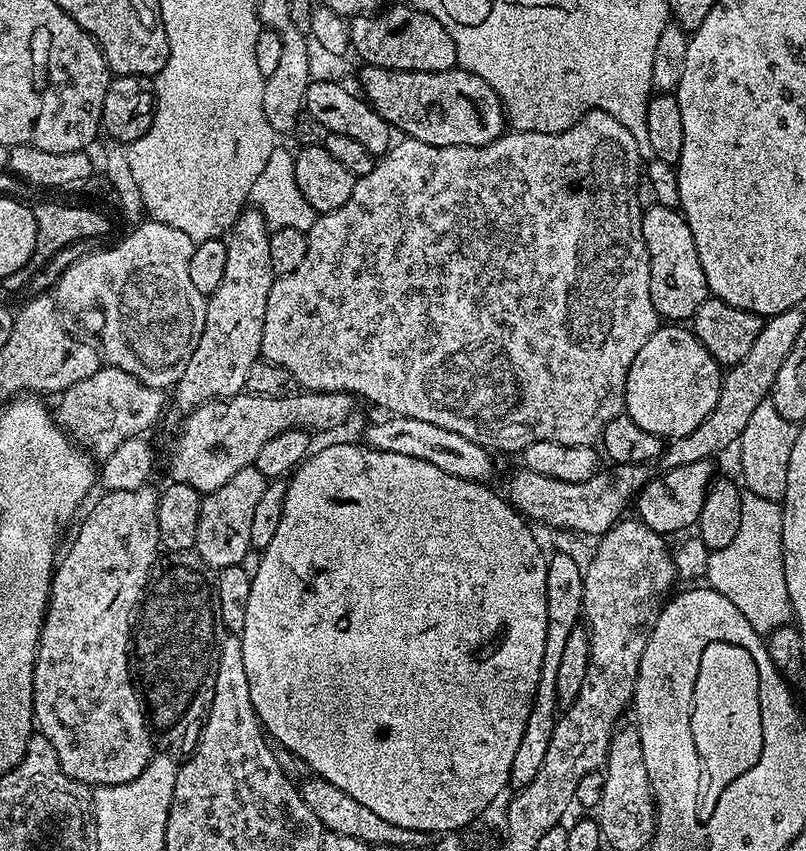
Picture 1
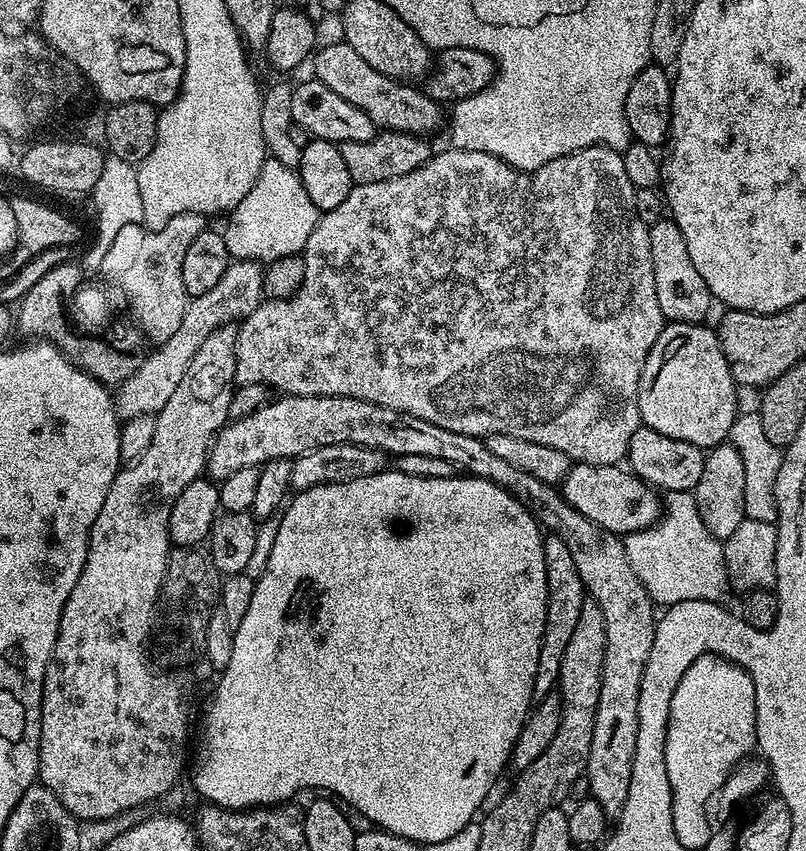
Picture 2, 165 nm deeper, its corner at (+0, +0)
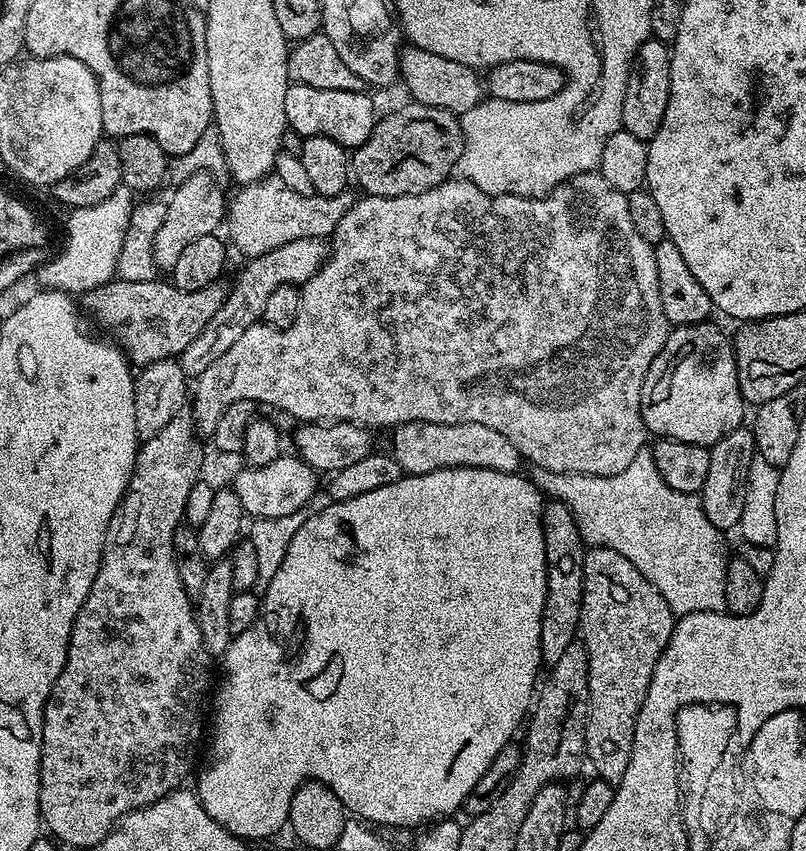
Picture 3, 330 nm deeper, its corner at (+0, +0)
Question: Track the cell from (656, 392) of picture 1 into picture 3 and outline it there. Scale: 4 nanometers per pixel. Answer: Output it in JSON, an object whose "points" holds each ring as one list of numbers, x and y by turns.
{"points":[[712,323,681,324,673,327,658,358,650,362,650,370,646,370,646,378,642,382,640,413,645,429,651,435,653,432,653,437,711,446,745,423,746,405,736,373,736,350,729,333,727,336,718,325]]}

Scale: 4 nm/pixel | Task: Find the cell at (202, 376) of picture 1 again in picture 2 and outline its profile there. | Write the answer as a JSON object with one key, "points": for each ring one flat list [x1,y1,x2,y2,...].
{"points":[[225,326,214,330,202,346,198,346,198,354,190,358,190,366,186,366,186,374,182,374,182,382,174,389,173,396,168,399,166,406,155,415,154,438,146,449,142,458,131,461,127,466,121,467,120,472,110,482,110,490,106,490,106,502,102,502,102,510,98,510,98,518,94,518,94,526,90,530,88,539,88,553,86,562,82,566,82,574,78,574,78,582,74,582,74,590,70,590,70,598,66,598,66,606,62,610,62,618,58,626,58,638,54,642,54,650,50,662,46,666,44,675,44,689,40,703,40,770,39,783,50,789,56,797,66,806,66,810,77,821,112,820,115,816,131,813,131,808,140,808,151,800,167,797,168,793,177,787,180,780,180,771,185,771,184,743,188,740,188,716,184,713,184,700,179,681,174,678,165,679,160,675,153,675,145,667,144,659,140,654,141,640,144,640,145,628,148,625,148,612,153,613,158,608,160,587,168,569,168,553,170,541,168,538,168,523,170,510,174,510,174,502,190,482,201,479,208,463,208,450,216,441,216,436,221,428,229,423,228,407,234,391,236,379,236,338,238,332,235,327]]}

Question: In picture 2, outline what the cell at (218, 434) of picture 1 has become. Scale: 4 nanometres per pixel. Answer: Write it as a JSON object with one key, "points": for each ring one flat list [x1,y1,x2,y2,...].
{"points":[[284,394,276,399,254,410,254,414,246,418,238,418,221,428,216,441,208,450,206,472,213,481,225,480,237,470,255,468,274,458,283,460,295,458,318,446,361,444,391,454,393,457,406,454,430,454,430,458,446,458,446,462,456,465,457,469,463,470,469,476,494,482,494,486,498,486,501,492,506,492,511,499,522,502,522,506,526,506,526,510,532,512,541,529,555,534,558,538,562,538,562,542,566,542,574,558,574,566,578,566,578,578,582,578,585,593,590,597,591,603,596,604,598,610,602,610,606,638,606,650,602,662,602,686,598,694,594,738,590,742,586,775,592,791,591,799,596,800,598,806,602,806,602,810,608,817,620,816,622,806,626,806,626,794,630,794,630,774,634,762,634,750,638,742,638,698,642,686,642,674,646,670,646,658,650,658,650,646,654,646,658,619,657,609,652,603,646,586,638,582,638,574,634,574,634,566,630,566,630,558,626,558,623,539,602,527,599,519,593,518,589,513,581,512,573,501,571,504,570,501,564,500,559,487,542,482,534,478,534,474,526,474,526,470,518,470,518,466,510,466,510,462,498,458,498,454,493,454,481,437,454,434,454,430,442,430,442,426,434,426,434,422,425,422,423,418,414,418,414,414,402,414,398,410,390,410,386,406,378,406,358,398]]}

